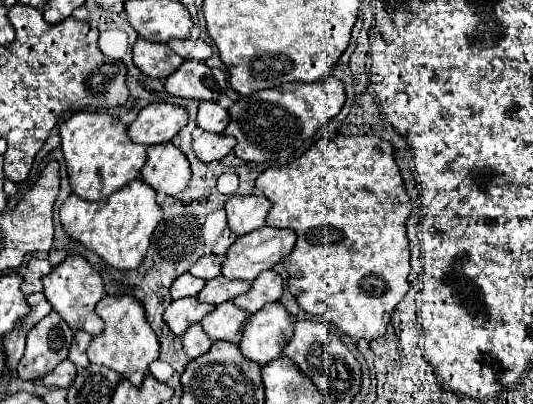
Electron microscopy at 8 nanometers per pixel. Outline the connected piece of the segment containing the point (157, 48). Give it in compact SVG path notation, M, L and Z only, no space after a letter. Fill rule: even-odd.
M139 37L133 45L133 63L147 77L165 79L183 63L183 59L177 57L167 43L151 43Z

